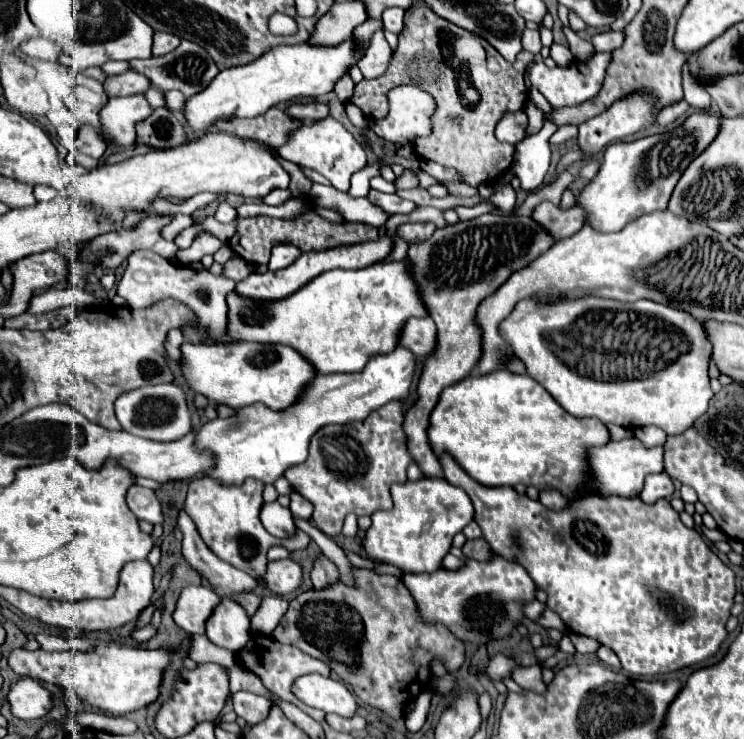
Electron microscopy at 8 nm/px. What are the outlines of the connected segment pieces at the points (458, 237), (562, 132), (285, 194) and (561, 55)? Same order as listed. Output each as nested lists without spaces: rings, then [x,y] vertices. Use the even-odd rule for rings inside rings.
[[[458,221],[436,233],[418,245],[408,249],[412,261],[412,275],[418,283],[422,299],[430,317],[438,327],[438,347],[426,361],[420,385],[418,401],[410,407],[404,419],[404,431],[408,435],[408,451],[414,463],[420,465],[426,477],[440,477],[442,467],[428,441],[428,425],[432,407],[436,407],[442,389],[462,381],[476,371],[482,357],[482,329],[476,323],[478,305],[490,297],[514,271],[532,263],[538,255],[548,251],[556,239],[538,223],[530,221]]]
[[[565,125],[560,127],[550,138],[550,144],[564,143],[578,135],[578,128],[574,125]]]
[[[275,189],[263,198],[263,202],[267,205],[278,206],[285,203],[290,198],[291,193],[289,189]]]
[[[558,43],[552,45],[552,49],[550,49],[550,57],[556,61],[558,67],[570,67],[570,65],[574,63],[574,55],[570,53],[570,49],[564,47],[564,45],[558,45]]]

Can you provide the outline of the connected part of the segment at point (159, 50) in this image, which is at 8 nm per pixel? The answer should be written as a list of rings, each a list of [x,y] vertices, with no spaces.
[[[154,33],[154,47],[152,55],[166,55],[180,45],[180,37],[172,33]]]

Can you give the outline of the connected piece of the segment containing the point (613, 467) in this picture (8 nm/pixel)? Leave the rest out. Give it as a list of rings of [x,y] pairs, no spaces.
[[[622,439],[610,441],[602,447],[590,449],[590,467],[592,467],[592,491],[594,495],[622,495],[622,497],[638,497],[646,475],[664,471],[664,449],[662,447],[644,447],[640,439]]]

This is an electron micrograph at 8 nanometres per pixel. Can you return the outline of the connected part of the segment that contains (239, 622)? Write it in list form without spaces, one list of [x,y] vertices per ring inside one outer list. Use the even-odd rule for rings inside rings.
[[[222,599],[208,617],[206,635],[218,647],[236,653],[250,639],[250,617],[238,603]]]

